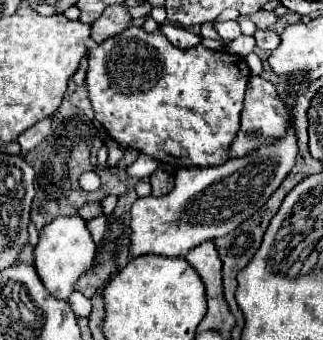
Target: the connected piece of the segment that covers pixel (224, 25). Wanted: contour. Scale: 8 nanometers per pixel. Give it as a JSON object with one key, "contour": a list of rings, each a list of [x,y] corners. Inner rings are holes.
{"contour":[[[235,20],[221,22],[221,24],[215,26],[215,30],[219,32],[219,36],[221,36],[223,40],[235,40],[235,38],[241,36],[241,28],[239,28],[239,24],[237,24]]]}

